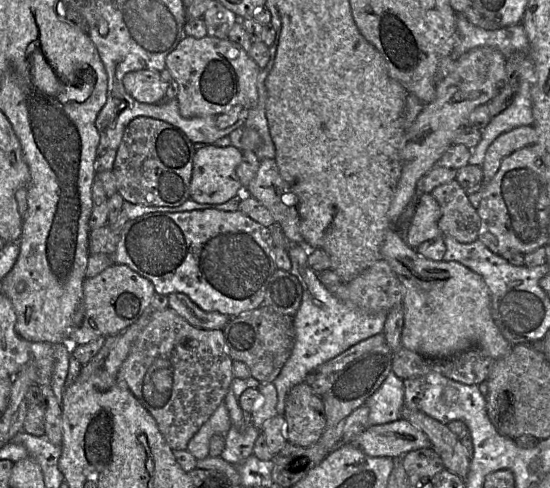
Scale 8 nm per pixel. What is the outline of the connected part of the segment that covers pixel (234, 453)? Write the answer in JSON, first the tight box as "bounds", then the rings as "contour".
{"bounds":[220,417,261,466],"contour":[[[249,417],[245,428],[237,429],[232,426],[225,435],[225,448],[220,457],[238,466],[253,454],[253,447],[260,433],[261,430],[249,421]]]}

